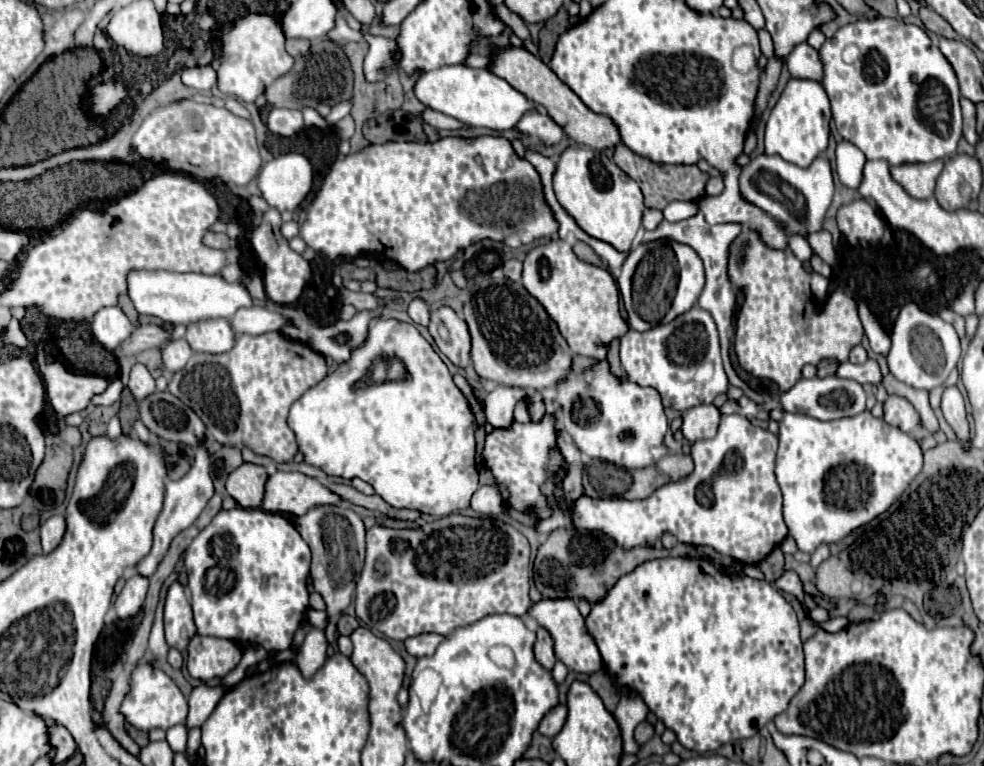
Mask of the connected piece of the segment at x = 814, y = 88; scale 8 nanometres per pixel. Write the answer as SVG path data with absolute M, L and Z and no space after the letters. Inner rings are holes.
M790 79L766 121L766 153L780 155L798 167L808 167L828 147L830 119L830 101L822 85L812 79Z

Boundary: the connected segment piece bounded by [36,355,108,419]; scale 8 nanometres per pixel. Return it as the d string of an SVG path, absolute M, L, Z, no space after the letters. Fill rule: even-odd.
M38 355L36 363L38 371L44 377L48 401L60 419L84 411L90 405L92 397L104 393L108 387L108 381L104 377L70 373L68 369L62 369L62 365L54 365L54 361L46 365L46 361L42 361Z

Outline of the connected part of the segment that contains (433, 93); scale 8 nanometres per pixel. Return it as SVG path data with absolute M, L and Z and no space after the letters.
M464 65L440 67L424 73L414 87L416 97L446 115L452 115L472 127L488 127L494 131L506 131L516 127L520 117L528 111L534 111L534 103L518 93L508 81L494 75L488 69L472 69Z

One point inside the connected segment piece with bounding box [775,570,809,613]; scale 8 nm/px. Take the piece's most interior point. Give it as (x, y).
(789, 582)

